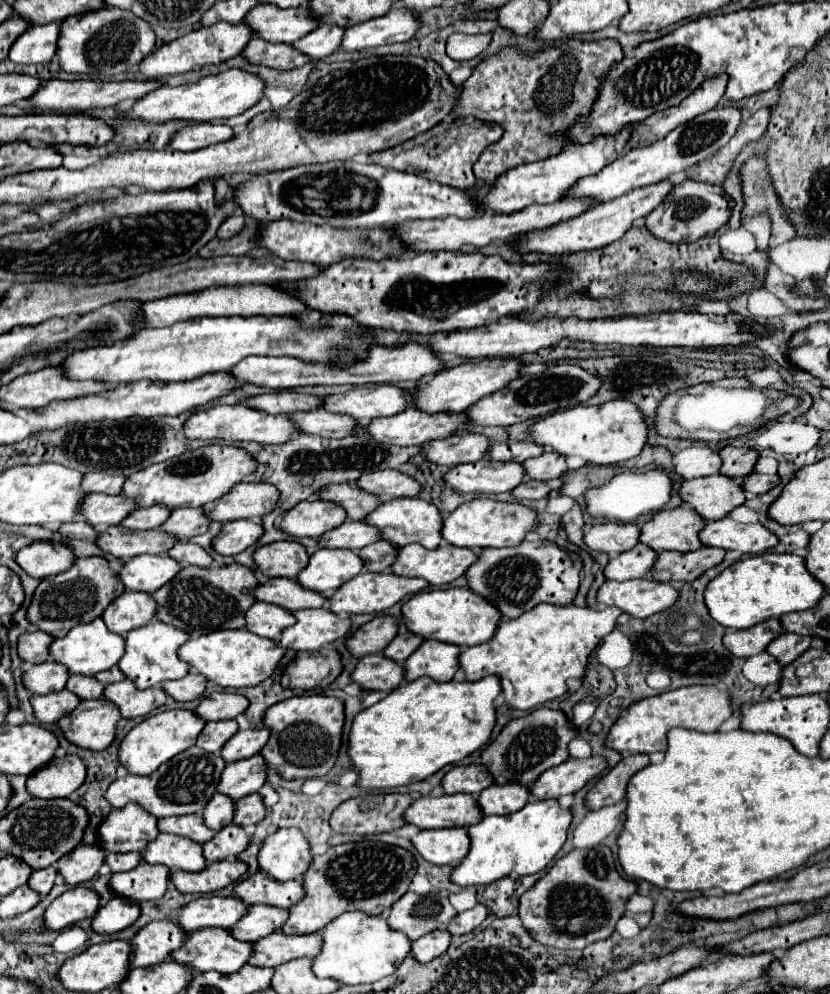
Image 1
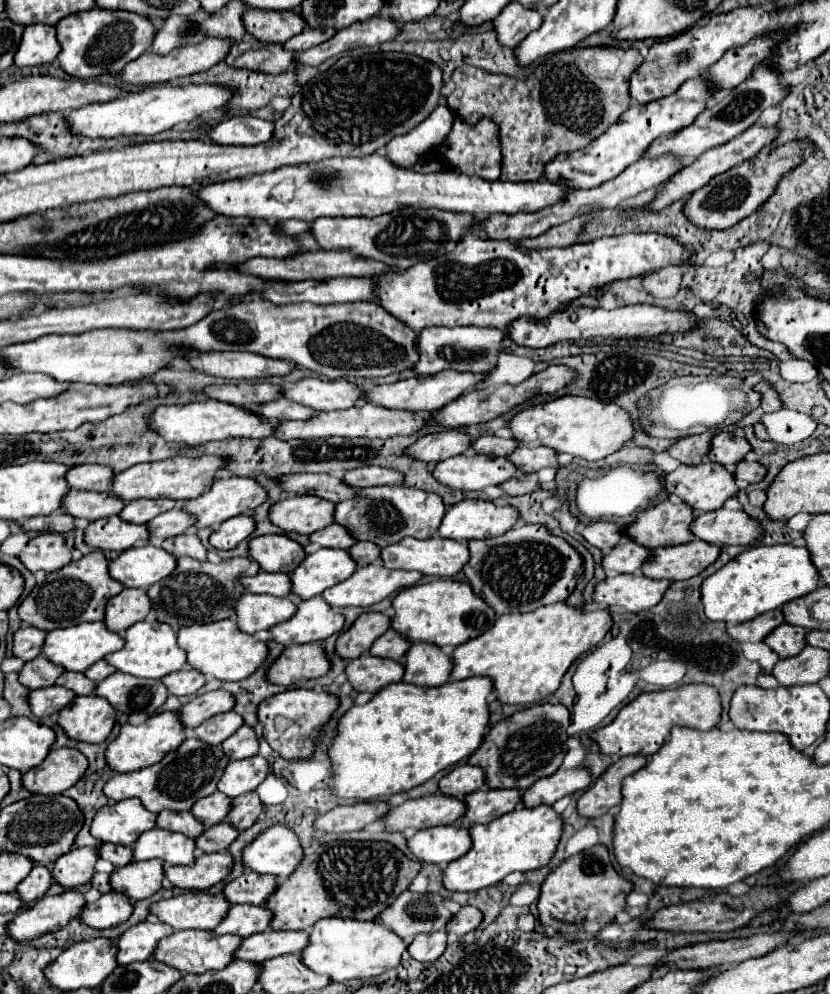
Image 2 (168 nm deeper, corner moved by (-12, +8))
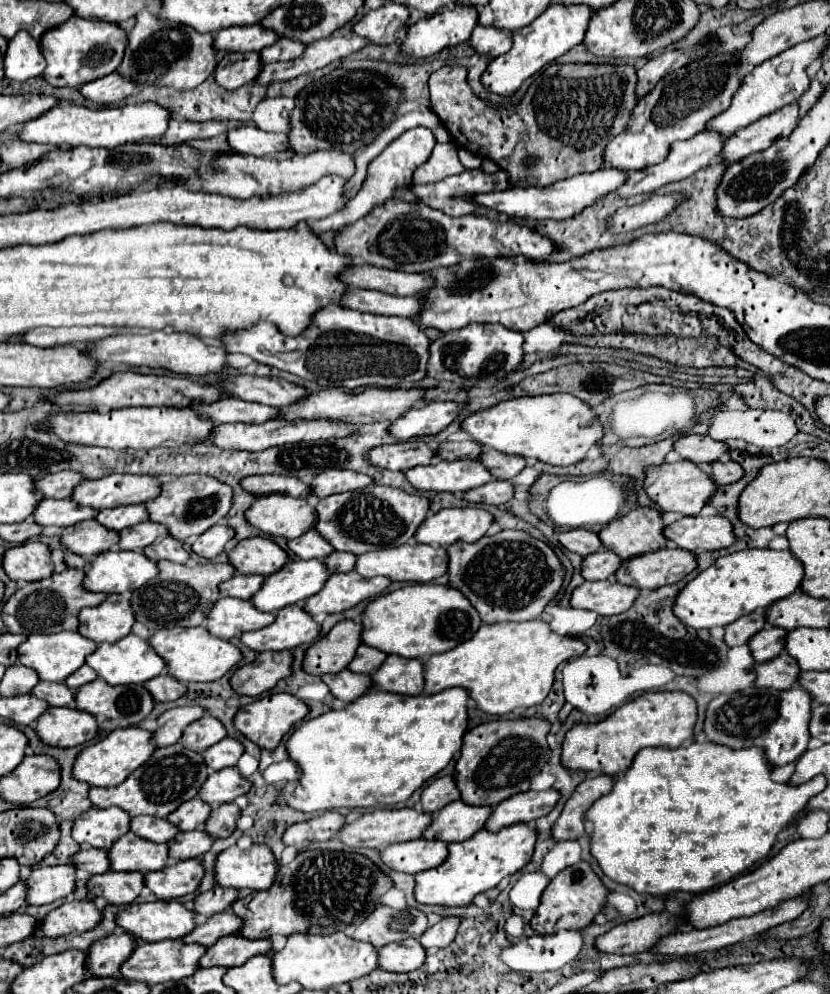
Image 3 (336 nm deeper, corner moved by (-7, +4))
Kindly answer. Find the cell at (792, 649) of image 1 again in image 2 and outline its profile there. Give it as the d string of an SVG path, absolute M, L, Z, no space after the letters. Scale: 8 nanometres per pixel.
M783 623L775 631L771 631L771 635L767 635L765 643L779 657L795 657L799 651L803 651L805 637L807 637L807 629Z

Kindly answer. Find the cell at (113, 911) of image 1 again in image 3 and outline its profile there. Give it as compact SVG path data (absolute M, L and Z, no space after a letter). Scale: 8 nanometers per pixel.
M72 901L50 911L36 927L36 937L64 937L72 931L90 931L102 917L102 911L92 901Z

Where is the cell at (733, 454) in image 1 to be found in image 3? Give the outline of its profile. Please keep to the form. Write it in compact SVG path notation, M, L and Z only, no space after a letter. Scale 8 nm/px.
M682 435L674 443L674 451L688 461L694 463L712 463L714 459L720 459L728 451L728 447L722 441L714 441L706 435Z

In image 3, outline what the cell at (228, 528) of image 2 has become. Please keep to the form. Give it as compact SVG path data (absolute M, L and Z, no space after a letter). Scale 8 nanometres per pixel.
M214 525L210 531L202 533L196 543L192 545L192 551L204 559L214 559L224 551L224 545L234 537L234 531L226 525Z

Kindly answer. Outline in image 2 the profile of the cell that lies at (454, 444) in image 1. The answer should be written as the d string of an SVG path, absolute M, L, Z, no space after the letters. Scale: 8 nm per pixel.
M445 429L445 431L435 431L435 433L425 435L415 445L411 445L407 449L407 453L419 461L439 463L443 459L461 455L467 449L471 449L471 441L473 441L473 437L467 435L465 431Z

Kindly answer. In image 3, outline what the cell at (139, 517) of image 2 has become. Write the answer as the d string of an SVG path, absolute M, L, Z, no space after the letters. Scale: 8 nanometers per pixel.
M124 505L124 507L114 507L114 509L102 509L96 519L106 529L120 531L120 529L138 525L142 521L148 521L148 513L144 505Z

